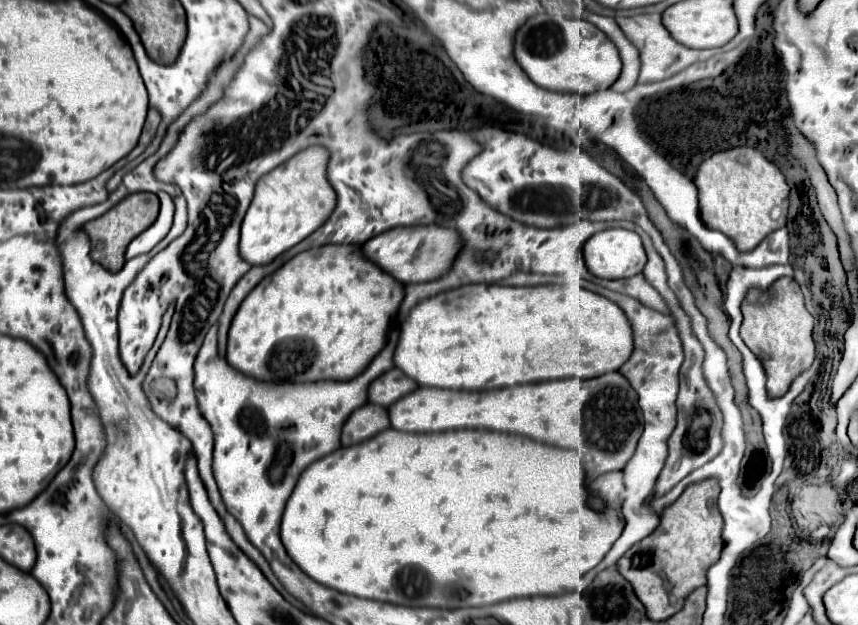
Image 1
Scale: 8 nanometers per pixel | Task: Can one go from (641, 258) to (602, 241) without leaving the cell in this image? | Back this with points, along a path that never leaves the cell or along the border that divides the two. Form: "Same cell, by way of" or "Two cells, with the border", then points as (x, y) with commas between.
Same cell, by way of (629, 252)

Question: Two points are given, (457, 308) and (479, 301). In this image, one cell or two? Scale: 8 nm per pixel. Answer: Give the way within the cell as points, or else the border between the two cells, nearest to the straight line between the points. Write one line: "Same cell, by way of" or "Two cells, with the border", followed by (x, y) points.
Same cell, by way of (469, 312)

